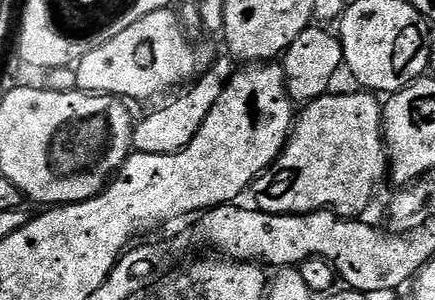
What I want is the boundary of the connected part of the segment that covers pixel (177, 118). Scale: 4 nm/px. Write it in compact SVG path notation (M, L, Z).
M227 55L214 58L211 65L190 86L187 93L171 102L169 105L149 114L133 128L133 149L143 154L175 154L186 149L194 138L196 128L201 126L203 120L210 113L211 108L218 102L235 72L232 58Z

